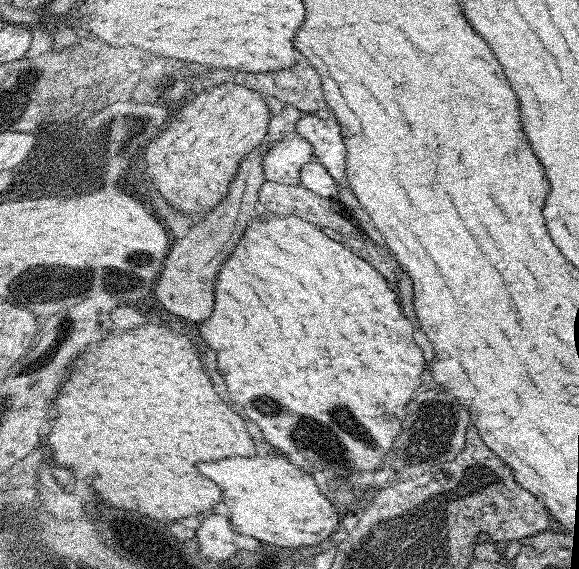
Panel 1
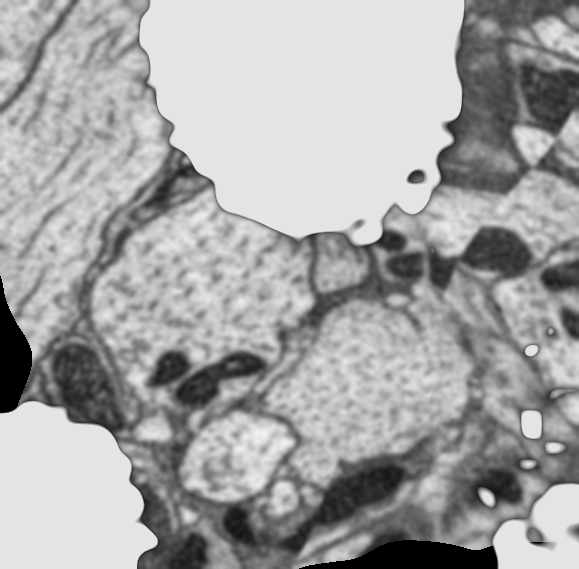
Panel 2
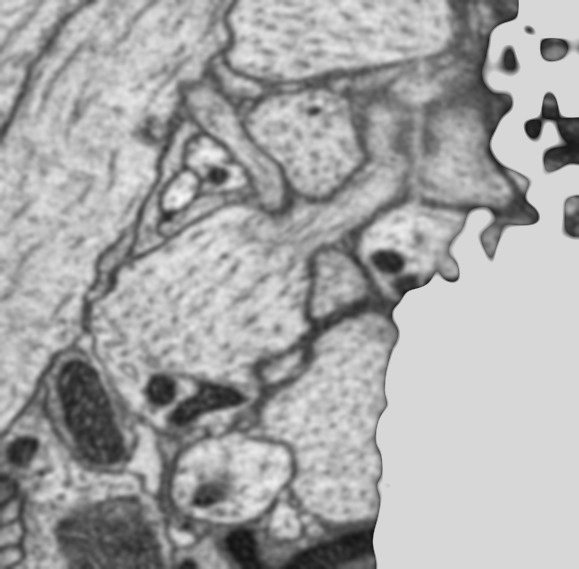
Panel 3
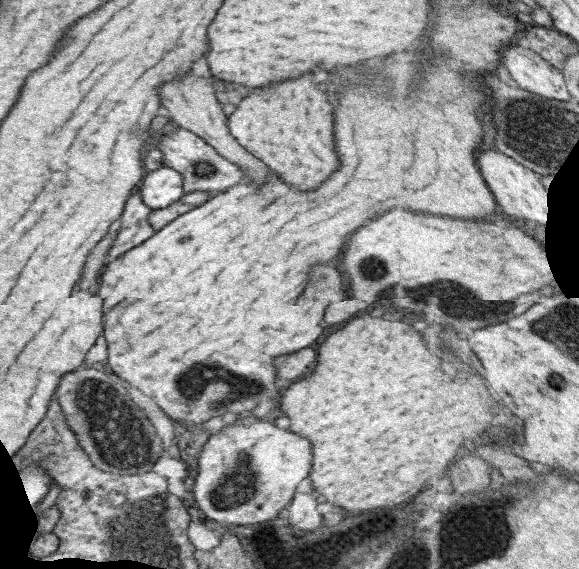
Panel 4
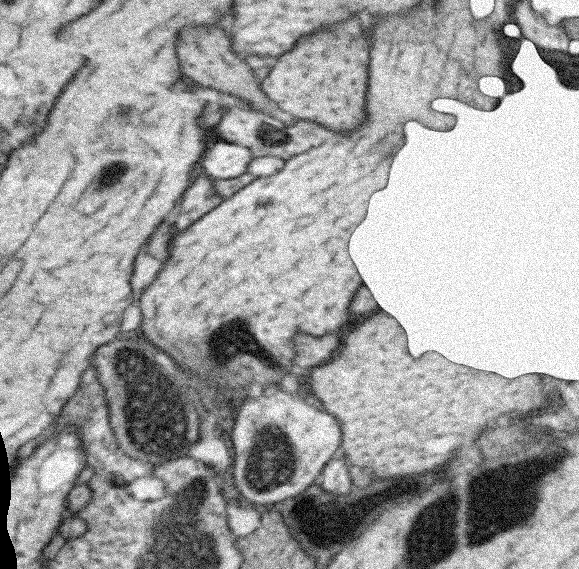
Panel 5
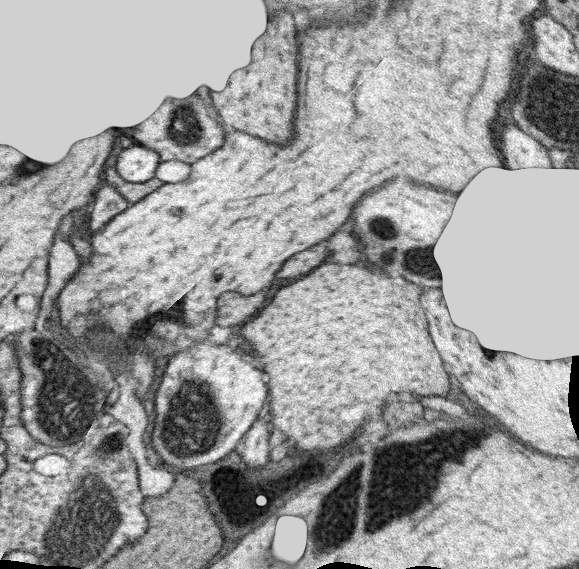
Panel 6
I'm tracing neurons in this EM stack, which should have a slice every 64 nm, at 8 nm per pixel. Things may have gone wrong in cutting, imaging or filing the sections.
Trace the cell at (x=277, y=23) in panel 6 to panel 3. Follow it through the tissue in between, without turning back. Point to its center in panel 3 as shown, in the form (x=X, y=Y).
(x=310, y=131)

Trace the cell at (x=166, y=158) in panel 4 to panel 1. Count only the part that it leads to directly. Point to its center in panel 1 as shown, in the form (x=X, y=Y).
(x=284, y=163)

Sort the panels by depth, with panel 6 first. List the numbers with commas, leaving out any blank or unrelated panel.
6, 5, 4, 3, 2, 1

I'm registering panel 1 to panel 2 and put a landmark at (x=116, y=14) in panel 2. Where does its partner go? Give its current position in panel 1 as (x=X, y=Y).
(x=438, y=60)

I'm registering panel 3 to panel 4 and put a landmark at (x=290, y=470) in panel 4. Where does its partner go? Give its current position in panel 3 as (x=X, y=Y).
(x=273, y=471)

